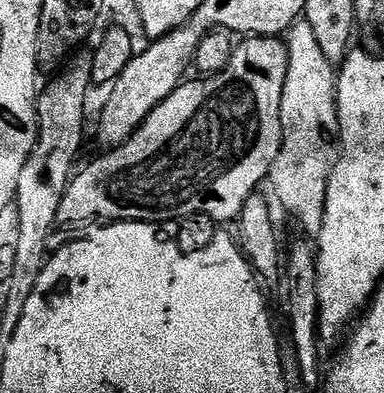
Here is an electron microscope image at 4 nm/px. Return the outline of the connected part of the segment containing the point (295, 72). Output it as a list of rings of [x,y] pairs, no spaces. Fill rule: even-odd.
[[[304,20],[294,22],[289,31],[289,53],[291,65],[289,76],[285,80],[285,88],[281,96],[281,128],[283,129],[283,143],[279,148],[277,160],[273,160],[273,168],[269,175],[269,187],[275,193],[274,201],[284,206],[295,217],[295,222],[311,236],[318,236],[321,224],[325,218],[325,200],[329,188],[330,172],[327,170],[327,148],[321,140],[323,136],[333,136],[339,129],[338,112],[336,110],[336,67],[331,66],[329,60],[321,52],[317,44],[316,34]]]

